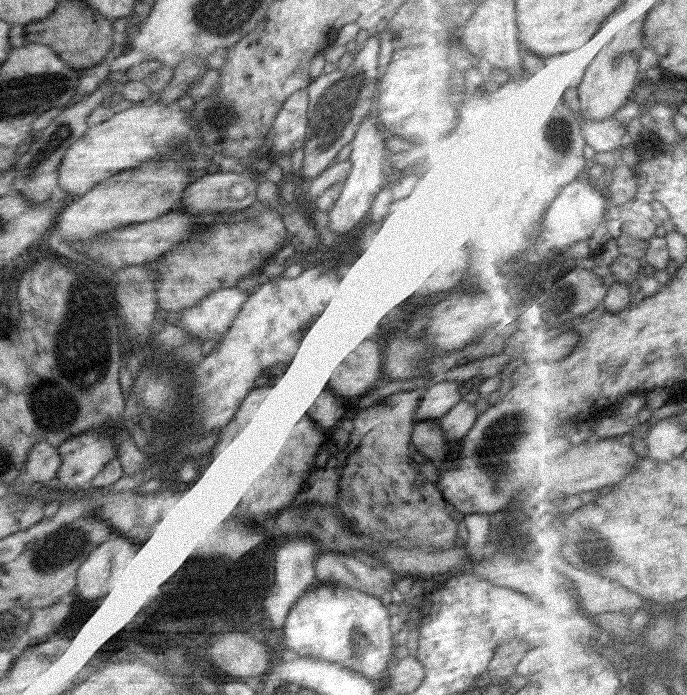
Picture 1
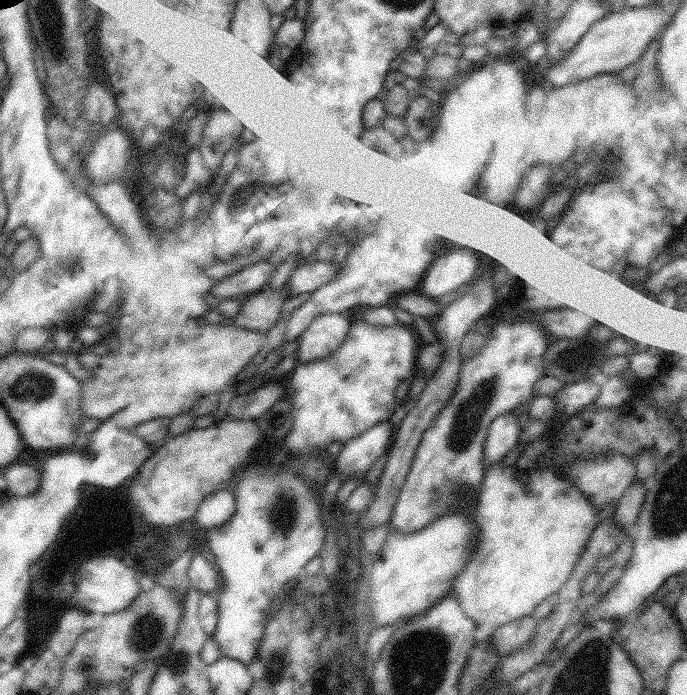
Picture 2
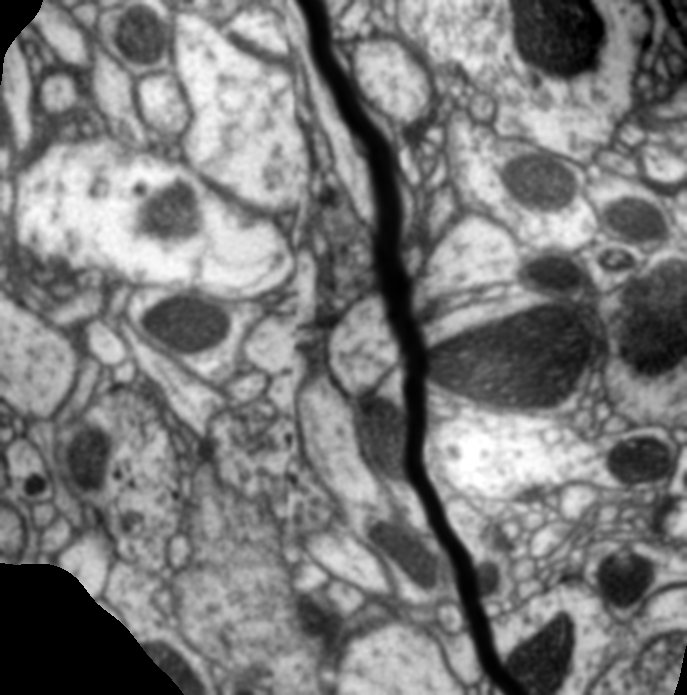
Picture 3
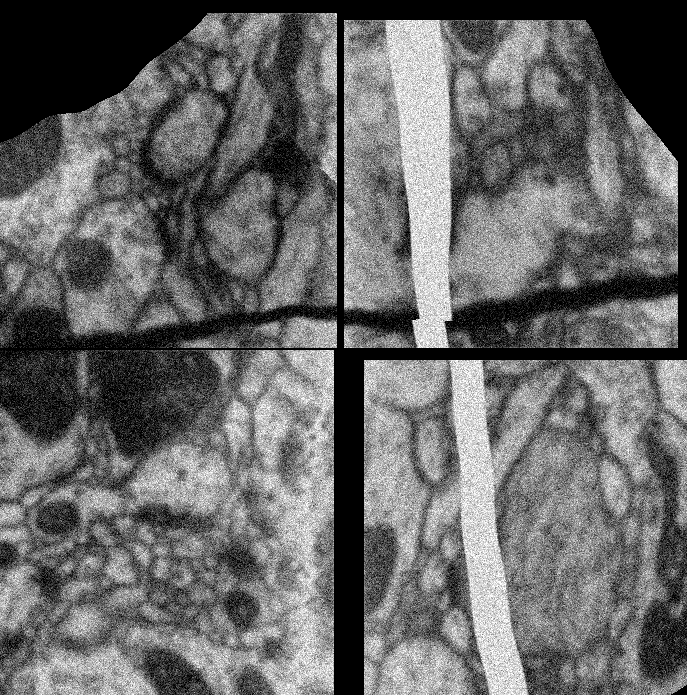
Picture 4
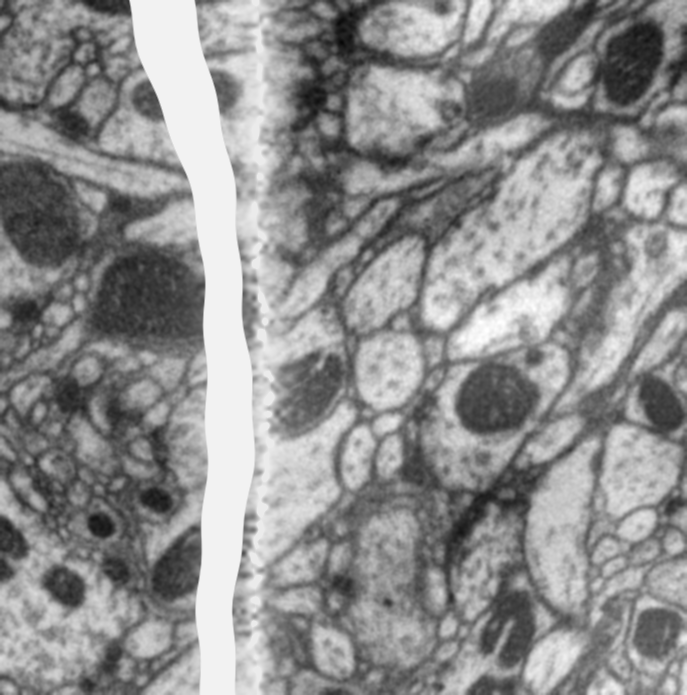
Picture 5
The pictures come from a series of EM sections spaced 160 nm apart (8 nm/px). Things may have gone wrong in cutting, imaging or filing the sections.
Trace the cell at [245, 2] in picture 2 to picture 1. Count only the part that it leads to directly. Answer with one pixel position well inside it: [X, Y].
[586, 468]

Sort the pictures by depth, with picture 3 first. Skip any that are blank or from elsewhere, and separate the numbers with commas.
3, 4, 5, 1, 2

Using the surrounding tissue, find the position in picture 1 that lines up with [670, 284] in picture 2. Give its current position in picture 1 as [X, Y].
[371, 40]

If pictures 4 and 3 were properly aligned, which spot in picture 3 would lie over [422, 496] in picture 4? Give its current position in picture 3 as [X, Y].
[327, 504]

